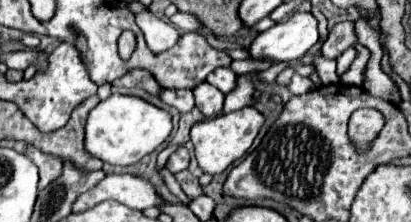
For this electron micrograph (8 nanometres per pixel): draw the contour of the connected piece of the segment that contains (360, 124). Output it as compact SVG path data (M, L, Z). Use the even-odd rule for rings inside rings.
M360 108L350 116L350 128L348 134L352 138L352 142L364 150L368 148L368 144L372 142L372 136L378 134L380 126L384 126L384 118L378 110L372 108ZM366 136L366 138L364 138Z

